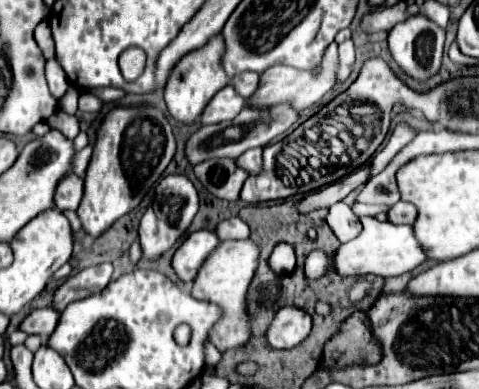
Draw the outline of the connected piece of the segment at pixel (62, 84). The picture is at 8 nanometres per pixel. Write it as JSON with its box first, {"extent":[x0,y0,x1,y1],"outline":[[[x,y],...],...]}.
{"extent":[46,59,70,99],"outline":[[[50,59],[50,61],[46,63],[46,79],[48,79],[50,93],[52,93],[56,99],[60,99],[60,97],[66,93],[66,89],[70,87],[70,83],[68,83],[68,79],[66,79],[66,73],[62,71],[62,67],[58,67],[56,59]]]}

